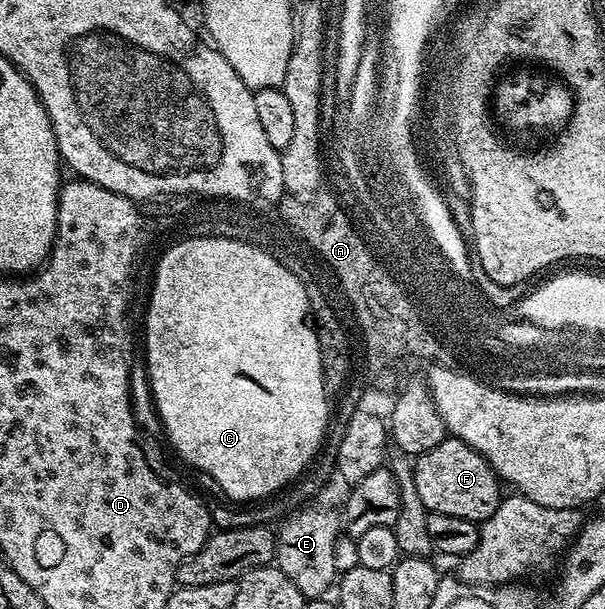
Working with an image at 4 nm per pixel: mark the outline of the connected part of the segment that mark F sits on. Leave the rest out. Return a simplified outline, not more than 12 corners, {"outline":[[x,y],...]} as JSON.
{"outline":[[442,440],[413,464],[428,512],[482,522],[501,481],[473,446]]}

